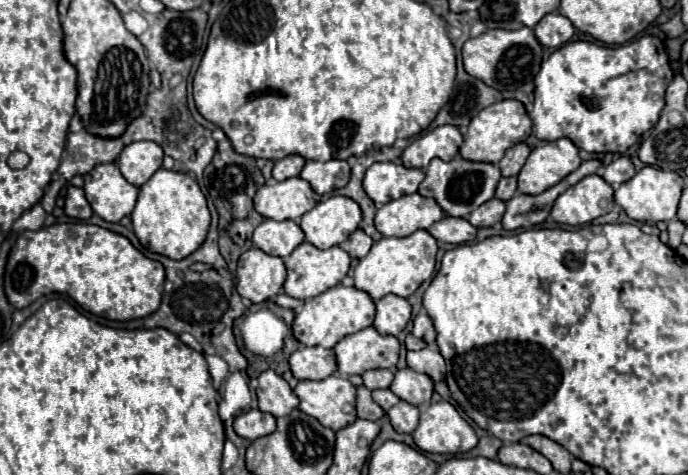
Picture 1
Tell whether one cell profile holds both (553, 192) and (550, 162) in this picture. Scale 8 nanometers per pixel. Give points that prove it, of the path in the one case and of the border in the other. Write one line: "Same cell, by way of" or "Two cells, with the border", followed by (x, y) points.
Two cells, with the border (517, 192), (526, 195), (544, 193), (544, 191), (553, 187), (556, 183), (562, 181), (572, 171), (578, 169), (583, 161)

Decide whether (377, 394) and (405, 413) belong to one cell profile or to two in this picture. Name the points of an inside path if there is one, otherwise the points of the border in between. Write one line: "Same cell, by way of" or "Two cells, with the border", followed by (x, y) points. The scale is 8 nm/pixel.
Two cells, with the border (386, 413), (392, 407), (394, 407), (394, 405), (397, 405), (398, 401), (401, 400)

